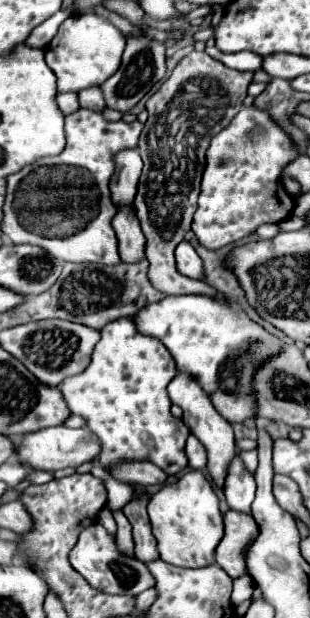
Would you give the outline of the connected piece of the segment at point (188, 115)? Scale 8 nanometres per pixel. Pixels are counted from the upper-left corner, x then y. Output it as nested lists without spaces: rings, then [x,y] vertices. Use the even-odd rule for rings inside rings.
[[[193,50],[179,60],[171,76],[147,100],[149,120],[145,122],[137,146],[145,166],[133,206],[147,240],[145,256],[149,260],[151,284],[163,294],[203,294],[219,300],[223,298],[207,282],[179,274],[173,250],[183,240],[197,210],[205,150],[211,144],[211,138],[229,126],[241,110],[251,78],[251,72],[231,70],[205,52]]]

